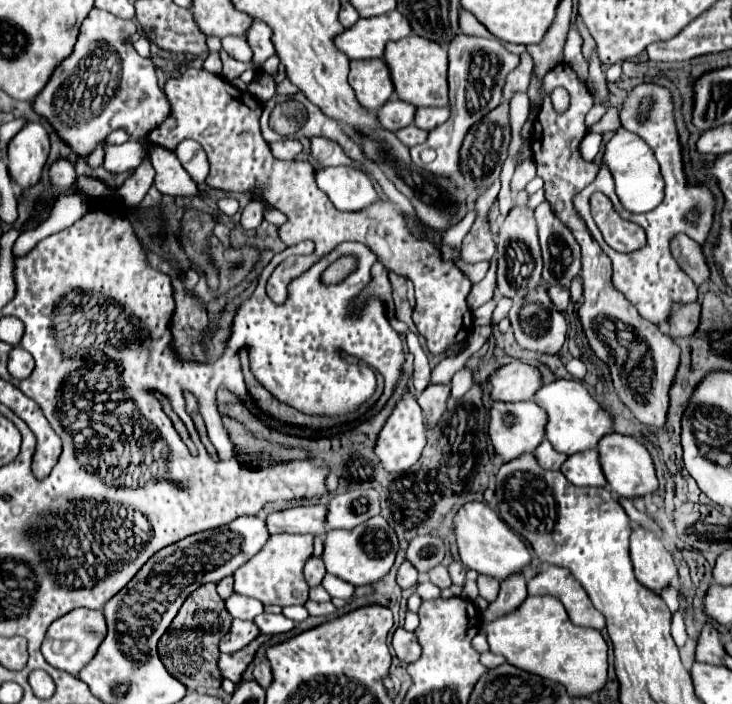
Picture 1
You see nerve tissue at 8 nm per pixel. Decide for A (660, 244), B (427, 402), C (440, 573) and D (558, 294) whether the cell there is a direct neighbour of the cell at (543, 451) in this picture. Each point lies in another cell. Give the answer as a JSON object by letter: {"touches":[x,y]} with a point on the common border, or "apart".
{"A":"apart","B":"apart","C":"apart","D":"apart"}

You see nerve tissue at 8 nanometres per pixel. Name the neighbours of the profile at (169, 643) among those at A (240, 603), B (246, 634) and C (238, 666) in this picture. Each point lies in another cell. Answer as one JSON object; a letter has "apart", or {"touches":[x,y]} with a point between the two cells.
{"A":{"touches":[227,609]},"B":{"touches":[224,635]},"C":{"touches":[217,666]}}

